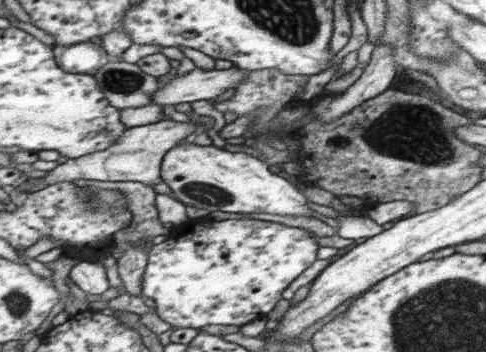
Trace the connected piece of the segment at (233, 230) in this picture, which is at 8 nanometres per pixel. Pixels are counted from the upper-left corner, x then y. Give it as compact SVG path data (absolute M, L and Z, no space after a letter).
M209 218L198 219L187 224L187 229L179 236L166 239L157 245L152 245L148 250L147 265L143 275L141 284L142 298L152 298L155 301L155 312L161 320L171 324L171 326L179 328L191 327L200 329L207 324L231 324L231 326L240 326L247 324L253 320L257 320L261 316L271 312L279 300L281 300L283 290L311 266L317 260L317 250L319 248L315 237L311 237L309 230L304 228L291 227L285 224L266 221L266 220L245 220L245 219L227 219L221 221L210 220Z

